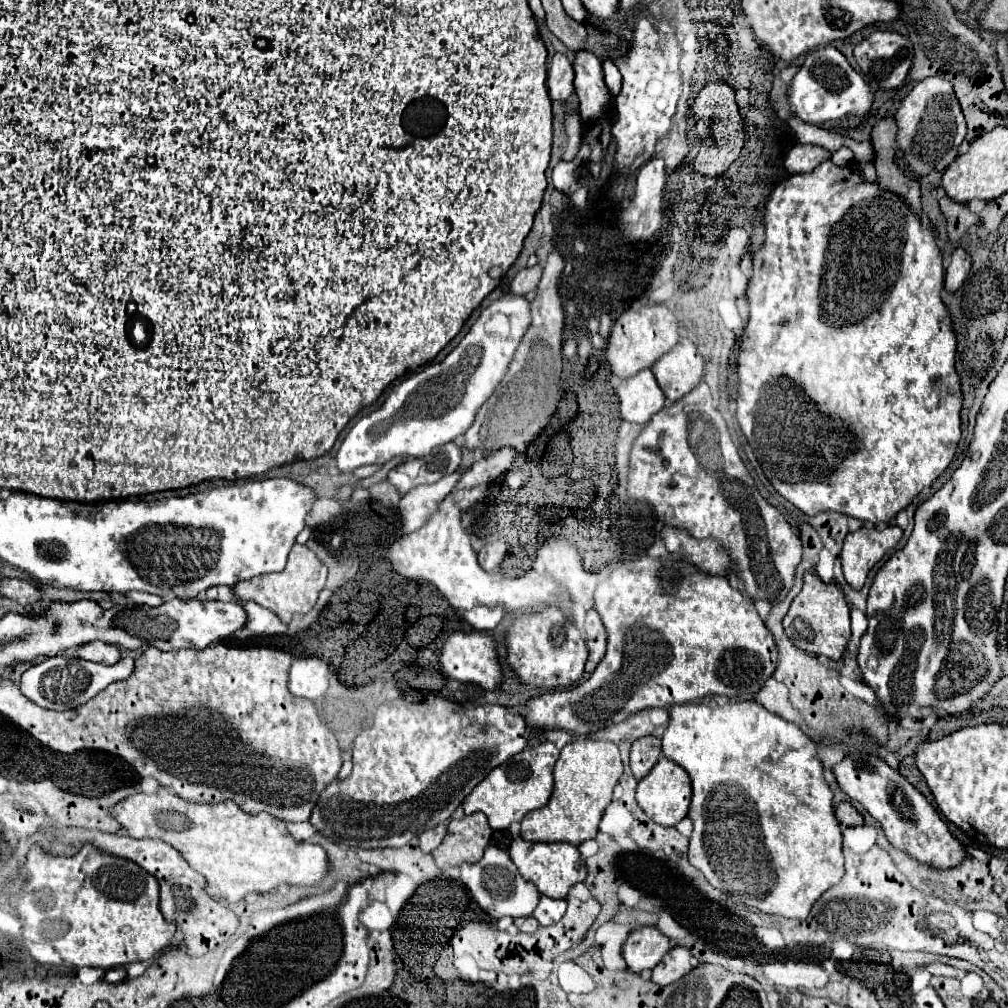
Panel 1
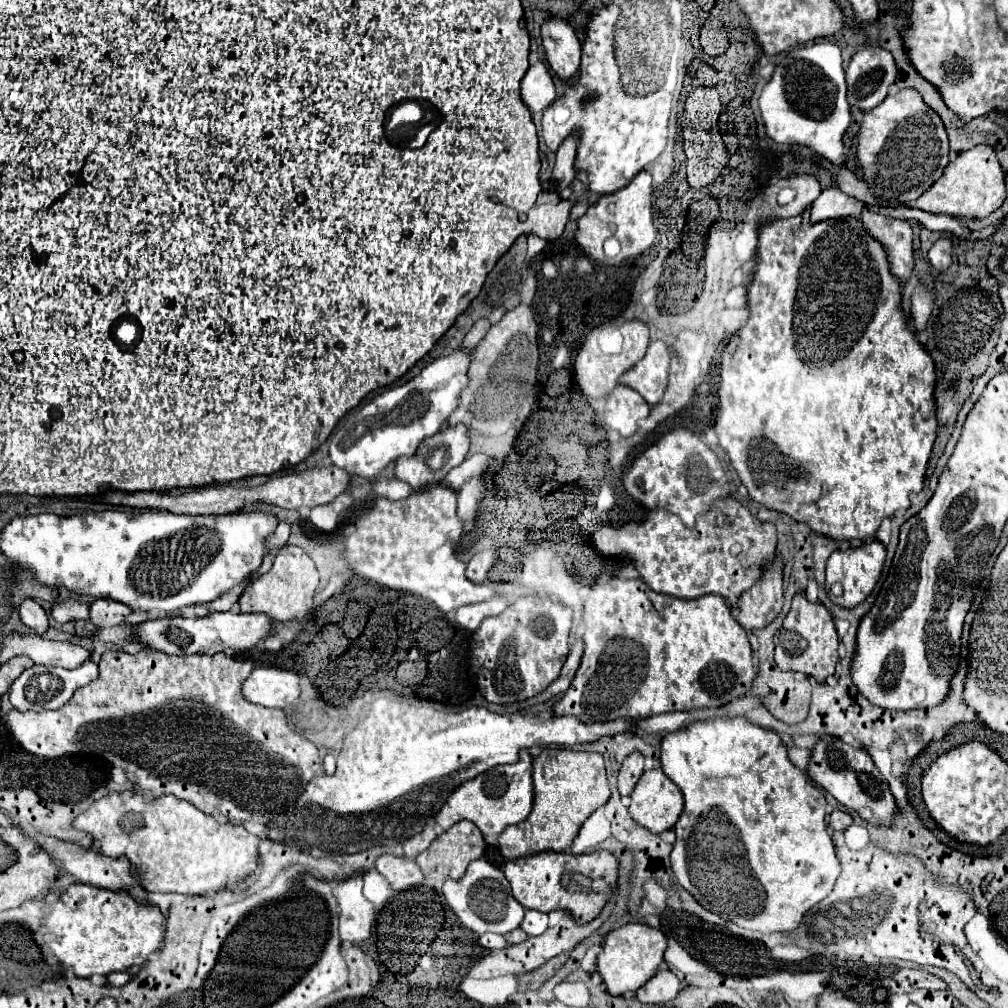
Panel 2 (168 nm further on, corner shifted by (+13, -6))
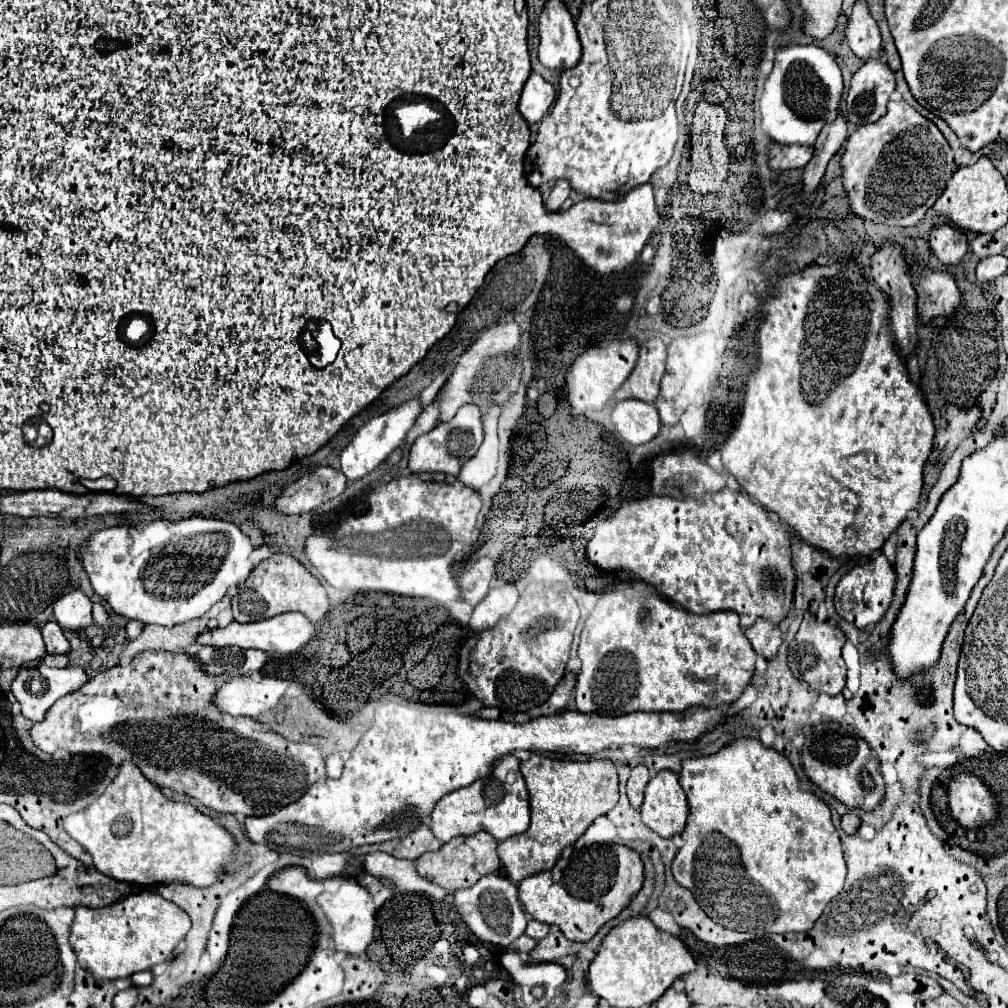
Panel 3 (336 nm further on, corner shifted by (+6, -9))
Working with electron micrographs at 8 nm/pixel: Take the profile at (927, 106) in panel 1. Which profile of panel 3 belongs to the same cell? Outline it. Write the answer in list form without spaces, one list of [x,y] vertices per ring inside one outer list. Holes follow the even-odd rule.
[[[905,100],[889,102],[883,118],[859,126],[849,136],[841,166],[853,212],[889,226],[917,224],[943,194],[955,170],[953,152],[945,136]]]

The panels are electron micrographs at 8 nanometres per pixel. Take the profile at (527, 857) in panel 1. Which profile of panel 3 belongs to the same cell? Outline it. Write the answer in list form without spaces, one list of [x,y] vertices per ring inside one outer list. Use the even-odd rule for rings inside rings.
[[[603,844],[573,850],[571,856],[561,856],[551,870],[523,878],[519,884],[519,900],[535,920],[557,924],[573,942],[587,942],[603,924],[619,916],[639,892],[641,884],[643,862],[639,854],[627,846]]]

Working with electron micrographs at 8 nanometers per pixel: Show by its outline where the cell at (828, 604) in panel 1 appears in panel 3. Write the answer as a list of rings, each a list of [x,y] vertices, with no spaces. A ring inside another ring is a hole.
[[[805,612],[801,628],[789,646],[789,668],[793,676],[803,678],[817,692],[825,692],[829,696],[839,694],[845,688],[845,662],[841,658],[841,648],[845,644],[845,634],[839,626],[829,622],[819,622],[811,612]]]

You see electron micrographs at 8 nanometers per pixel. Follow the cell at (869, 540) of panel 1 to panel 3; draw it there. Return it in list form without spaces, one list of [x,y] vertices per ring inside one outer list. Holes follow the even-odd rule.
[[[879,554],[877,558],[865,564],[857,564],[843,574],[835,589],[835,610],[841,618],[851,622],[853,626],[869,628],[883,618],[893,598],[893,588],[895,588],[895,570],[885,558],[885,554]]]

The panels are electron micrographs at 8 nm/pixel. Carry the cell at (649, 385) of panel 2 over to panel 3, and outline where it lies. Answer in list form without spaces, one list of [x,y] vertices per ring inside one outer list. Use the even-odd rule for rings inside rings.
[[[651,338],[641,346],[639,360],[631,376],[617,390],[617,398],[637,398],[643,402],[655,402],[659,396],[659,382],[665,372],[667,346],[661,338]]]

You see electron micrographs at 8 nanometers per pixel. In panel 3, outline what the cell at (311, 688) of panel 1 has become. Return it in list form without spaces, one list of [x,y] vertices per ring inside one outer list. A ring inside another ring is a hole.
[[[235,676],[219,690],[215,704],[231,716],[259,716],[275,710],[287,688],[289,680],[273,676],[263,676],[261,680],[255,680],[255,676]]]

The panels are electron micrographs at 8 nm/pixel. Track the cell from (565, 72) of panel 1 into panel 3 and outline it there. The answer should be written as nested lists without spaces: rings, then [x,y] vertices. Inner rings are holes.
[[[531,74],[525,82],[521,100],[519,100],[519,112],[529,124],[539,122],[555,102],[555,86],[547,80],[543,80],[541,74]]]

